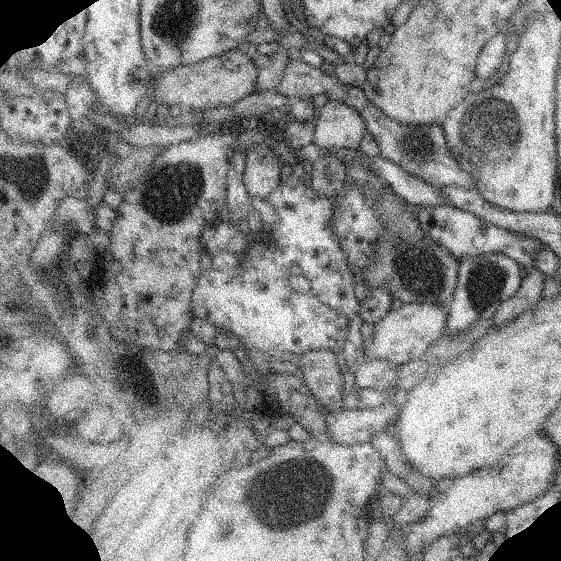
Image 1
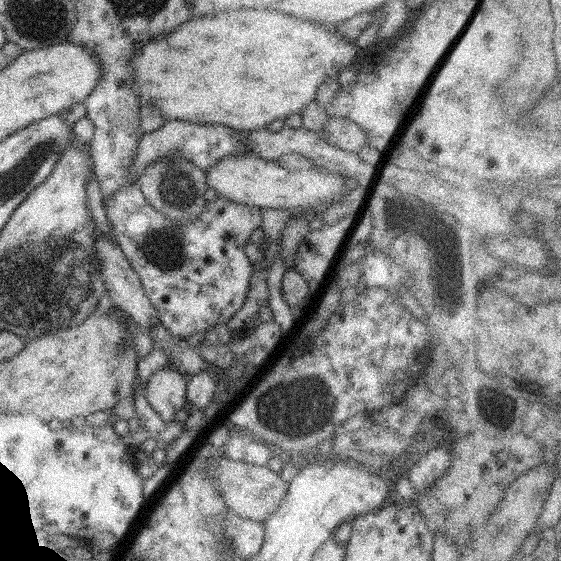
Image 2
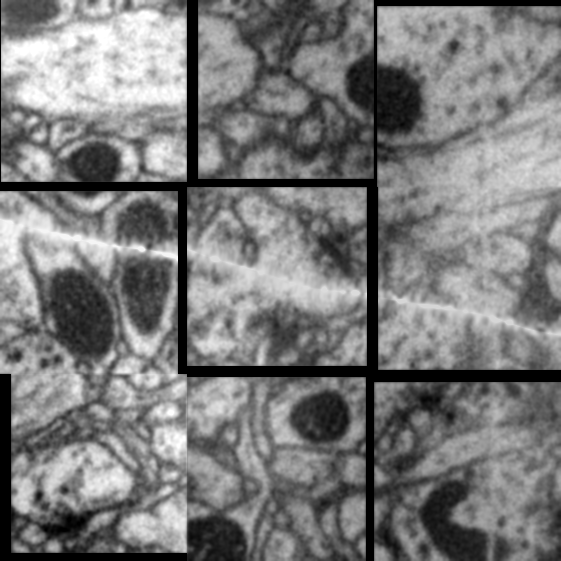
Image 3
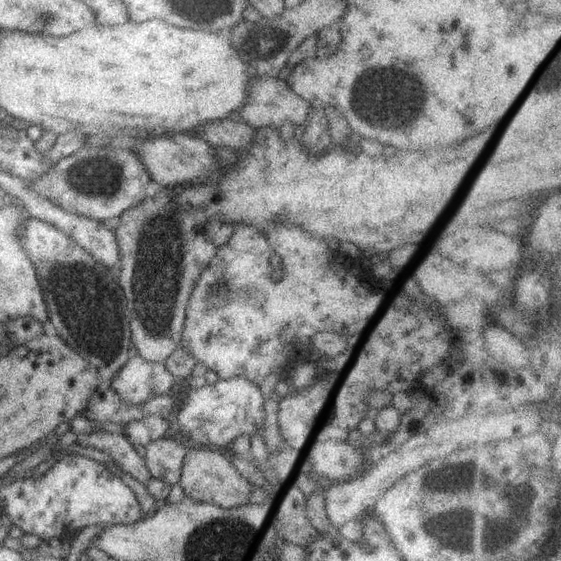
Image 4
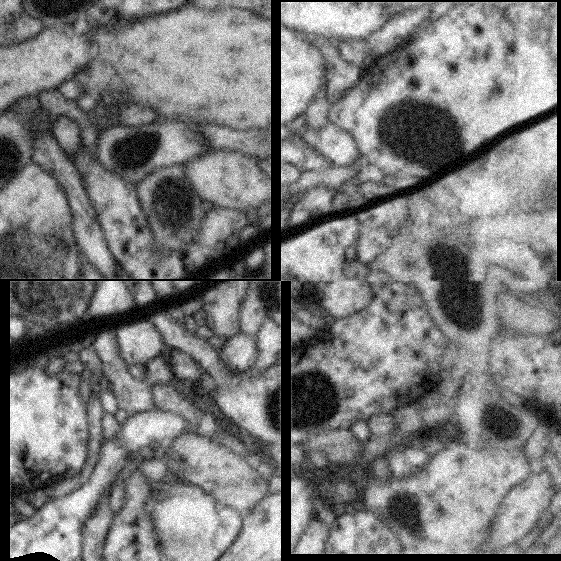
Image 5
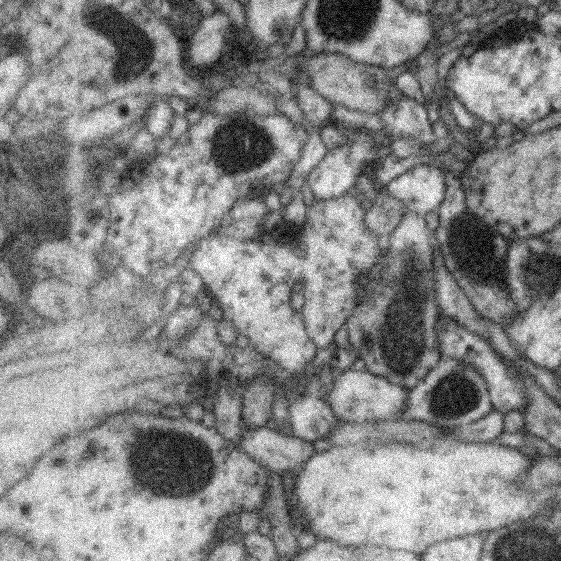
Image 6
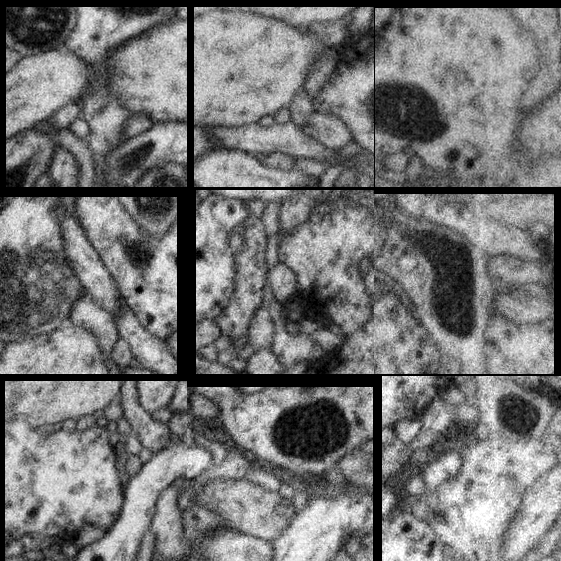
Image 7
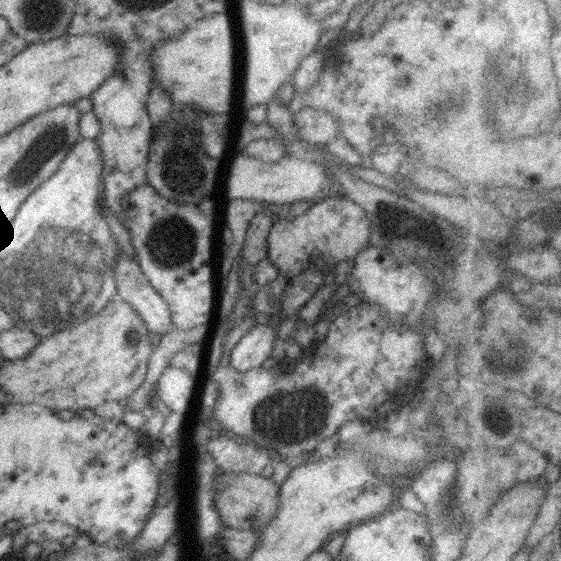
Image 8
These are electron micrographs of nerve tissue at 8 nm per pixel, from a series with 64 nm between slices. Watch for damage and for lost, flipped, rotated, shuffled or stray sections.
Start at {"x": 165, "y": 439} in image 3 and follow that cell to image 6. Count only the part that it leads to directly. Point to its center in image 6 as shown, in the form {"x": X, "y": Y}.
{"x": 403, "y": 117}

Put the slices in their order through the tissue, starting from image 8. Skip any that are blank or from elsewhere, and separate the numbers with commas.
8, 2, 7, 5, 1, 6, 3, 4

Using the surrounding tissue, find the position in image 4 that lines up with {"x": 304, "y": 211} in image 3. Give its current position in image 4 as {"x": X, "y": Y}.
{"x": 332, "y": 228}

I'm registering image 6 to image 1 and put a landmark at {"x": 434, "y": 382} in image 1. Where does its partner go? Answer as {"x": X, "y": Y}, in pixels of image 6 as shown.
{"x": 348, "y": 452}

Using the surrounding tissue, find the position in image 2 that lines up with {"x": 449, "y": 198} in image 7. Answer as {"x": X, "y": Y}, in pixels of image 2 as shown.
{"x": 439, "y": 180}

